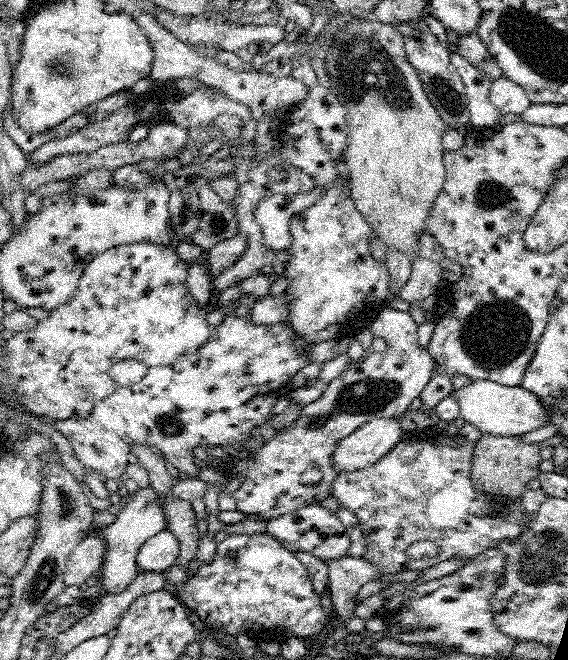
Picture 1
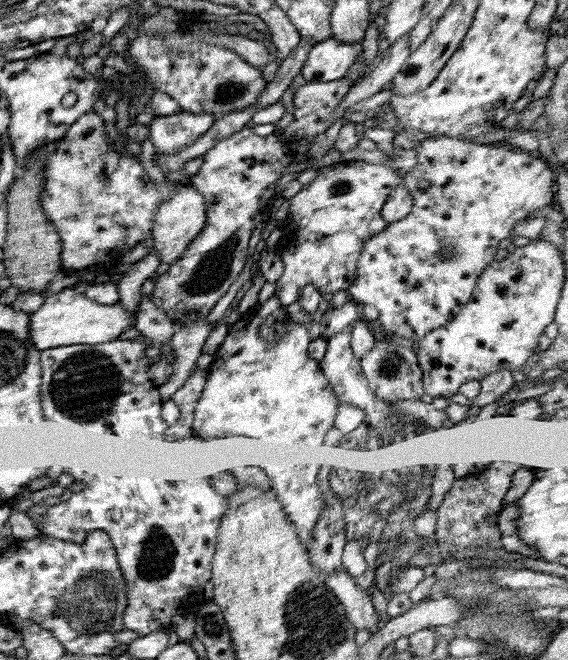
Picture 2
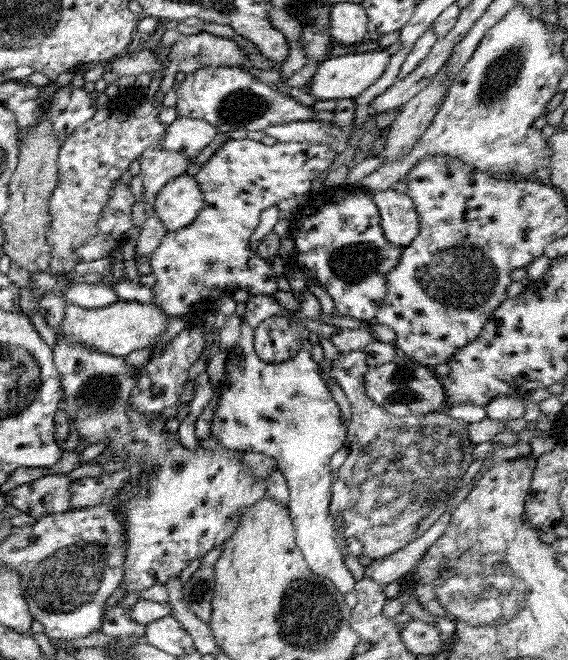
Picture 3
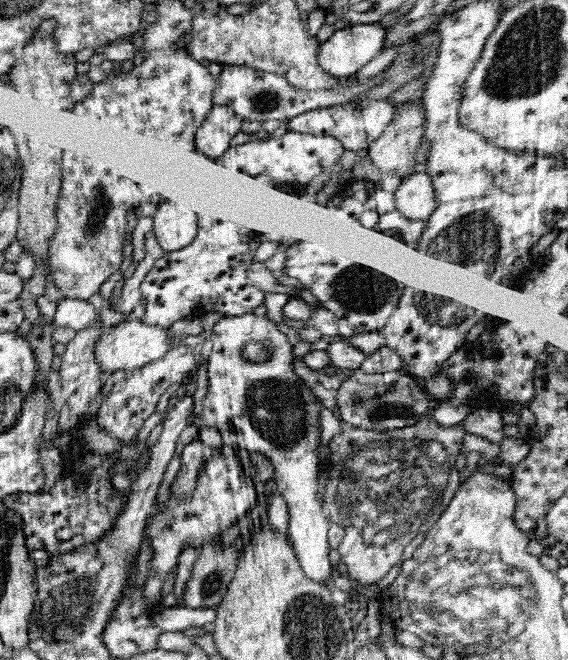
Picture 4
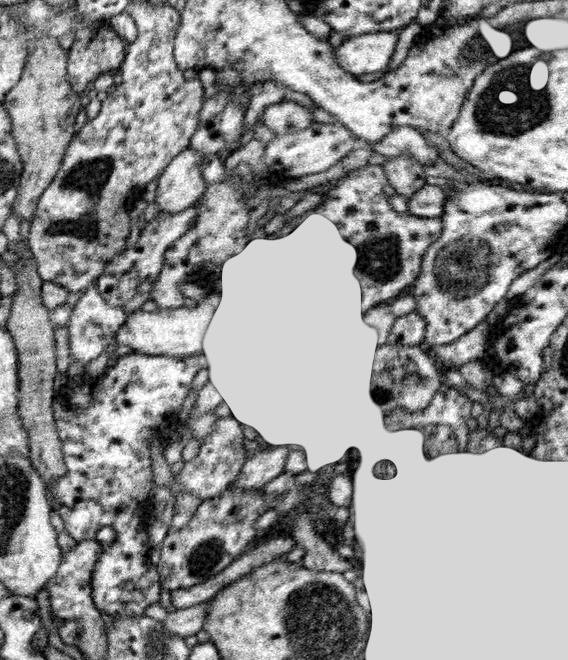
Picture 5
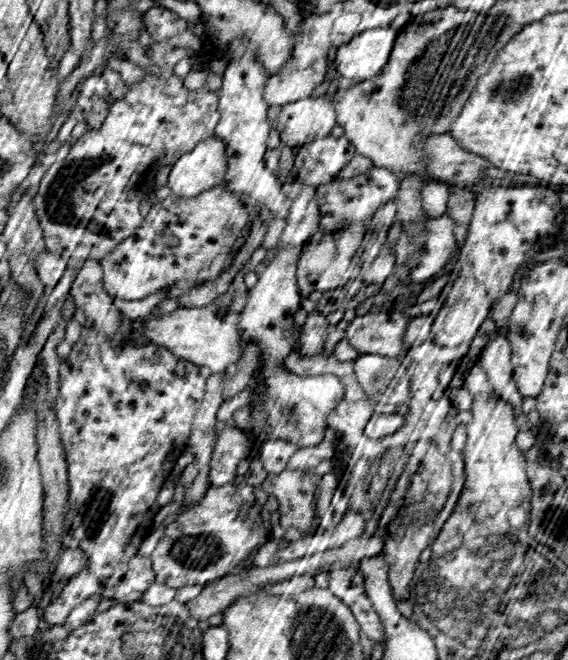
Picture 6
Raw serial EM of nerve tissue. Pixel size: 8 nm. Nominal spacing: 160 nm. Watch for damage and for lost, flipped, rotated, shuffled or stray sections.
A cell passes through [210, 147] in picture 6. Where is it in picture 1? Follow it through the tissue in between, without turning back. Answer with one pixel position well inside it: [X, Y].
[365, 445]

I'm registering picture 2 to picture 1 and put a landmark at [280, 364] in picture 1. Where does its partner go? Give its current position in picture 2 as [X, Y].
[280, 277]

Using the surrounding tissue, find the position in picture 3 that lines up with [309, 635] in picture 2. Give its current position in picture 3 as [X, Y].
[298, 618]

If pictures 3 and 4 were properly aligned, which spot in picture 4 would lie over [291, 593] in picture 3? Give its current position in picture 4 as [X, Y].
[293, 601]

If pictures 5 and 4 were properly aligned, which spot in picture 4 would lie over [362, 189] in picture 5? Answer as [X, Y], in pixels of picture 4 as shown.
[363, 192]

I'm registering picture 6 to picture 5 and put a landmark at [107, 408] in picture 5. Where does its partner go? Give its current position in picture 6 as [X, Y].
[107, 402]

